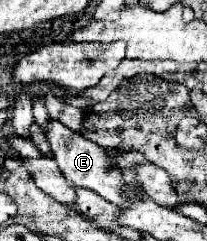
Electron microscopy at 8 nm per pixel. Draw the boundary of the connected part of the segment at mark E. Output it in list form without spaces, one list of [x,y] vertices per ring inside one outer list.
[[[53,118],[47,120],[45,136],[47,136],[47,142],[51,146],[51,154],[53,154],[59,170],[65,174],[67,180],[71,180],[75,186],[83,186],[83,188],[89,188],[89,190],[97,192],[99,196],[103,196],[107,202],[111,202],[115,206],[129,206],[125,194],[135,190],[135,186],[127,186],[123,182],[117,168],[113,168],[115,162],[109,160],[109,156],[105,154],[105,150],[101,146],[87,140],[79,132],[69,130],[65,124],[61,124],[59,120],[53,120]]]

